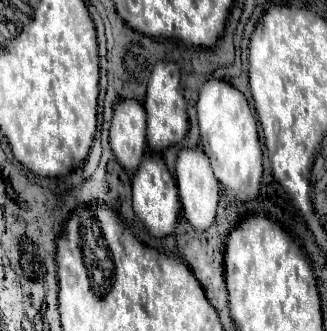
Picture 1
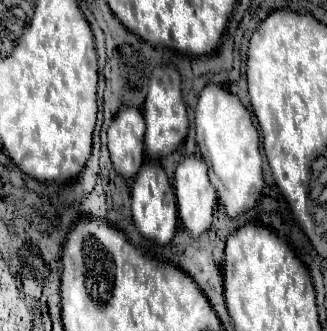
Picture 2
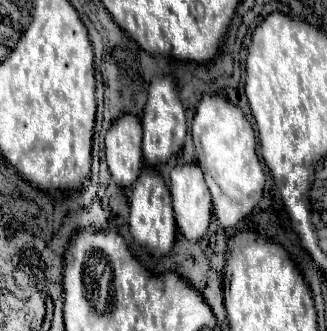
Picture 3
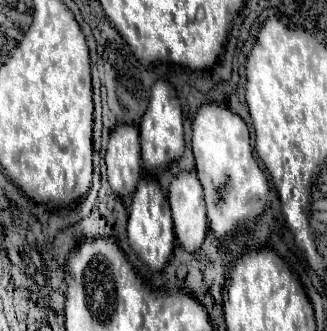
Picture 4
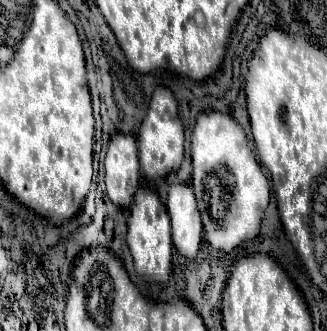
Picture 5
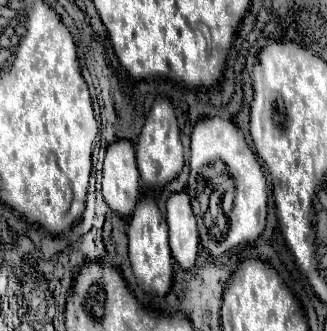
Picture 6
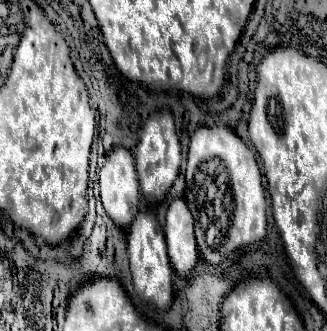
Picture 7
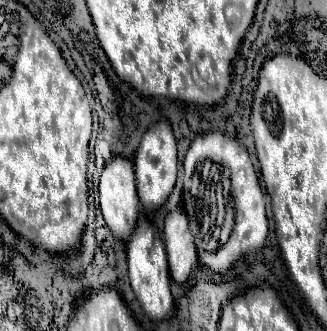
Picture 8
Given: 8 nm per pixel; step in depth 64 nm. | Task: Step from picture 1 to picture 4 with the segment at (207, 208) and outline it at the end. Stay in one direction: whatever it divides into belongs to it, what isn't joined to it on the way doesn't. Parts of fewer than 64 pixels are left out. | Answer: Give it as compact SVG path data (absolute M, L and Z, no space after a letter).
M194 172L176 176L168 190L174 234L186 252L196 252L204 242L208 220L204 216L204 196Z

